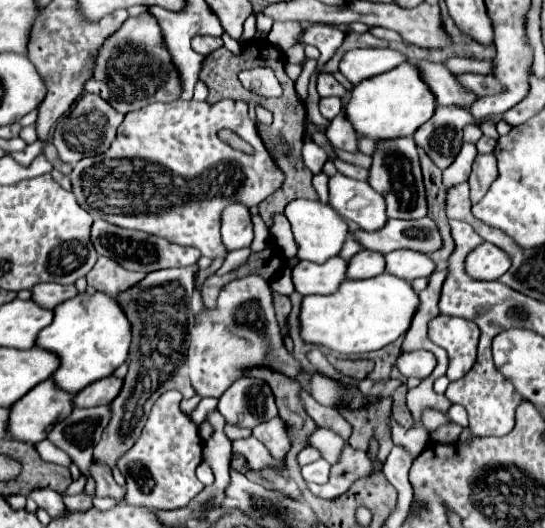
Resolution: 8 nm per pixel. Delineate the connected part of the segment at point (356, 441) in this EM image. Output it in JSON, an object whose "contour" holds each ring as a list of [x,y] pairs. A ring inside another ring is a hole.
{"contour":[[[370,397],[368,407],[362,407],[358,411],[340,409],[340,413],[352,423],[352,429],[354,429],[348,443],[354,449],[368,451],[370,449],[370,439],[376,439],[378,441],[376,457],[380,461],[384,461],[388,457],[390,449],[394,447],[394,443],[390,439],[390,431],[386,427],[386,413],[390,413],[390,405],[392,405],[392,399]]]}

